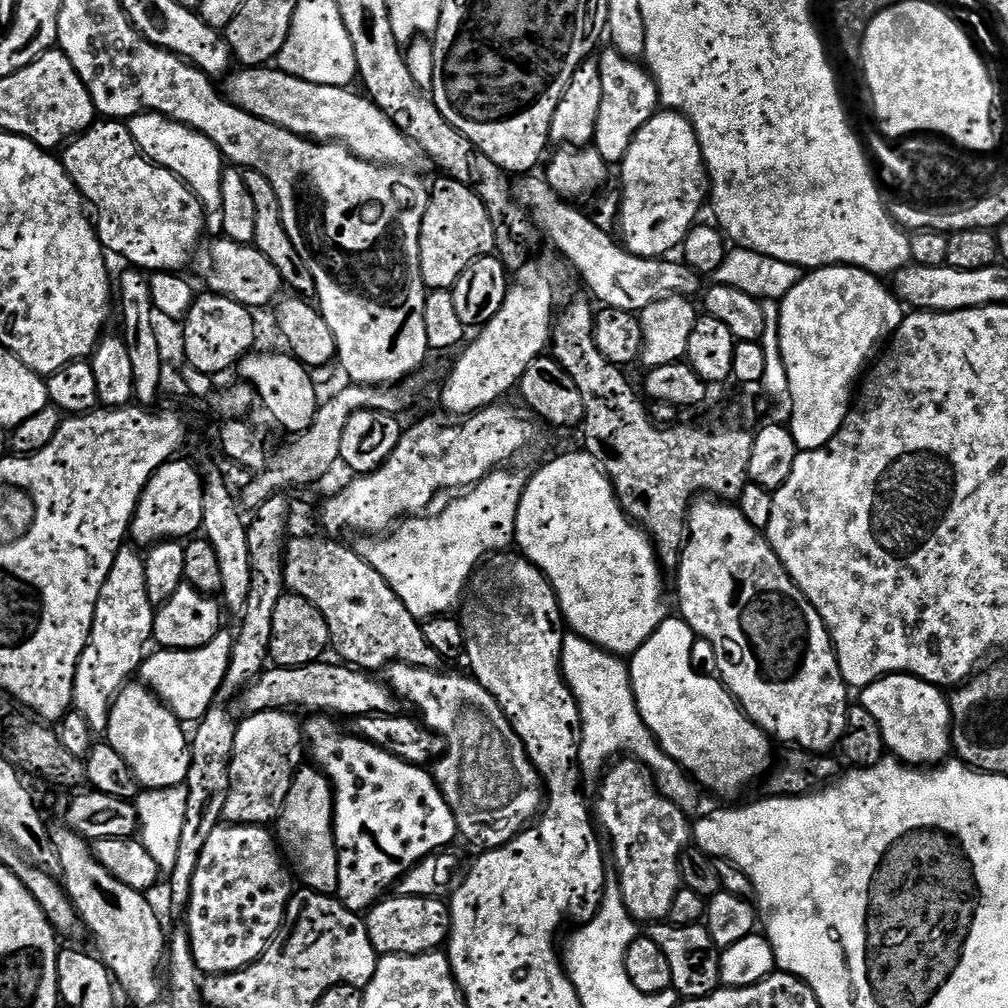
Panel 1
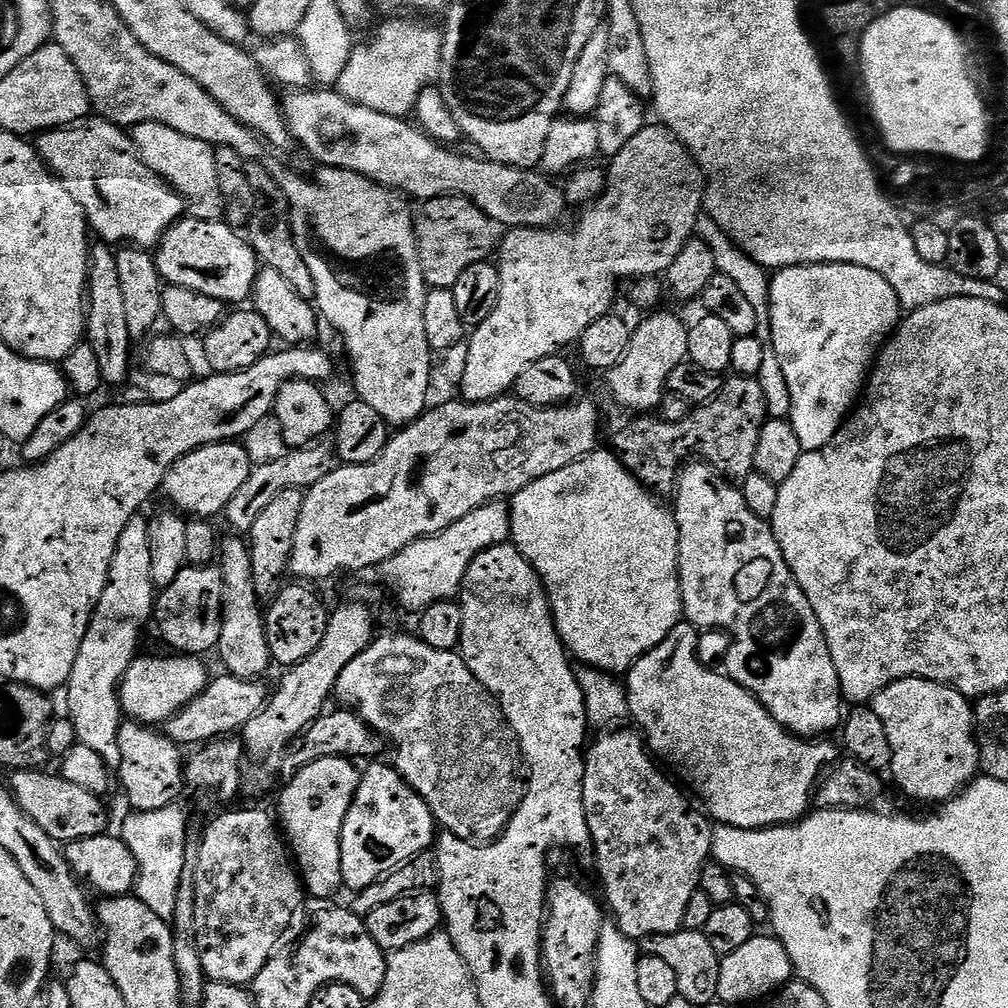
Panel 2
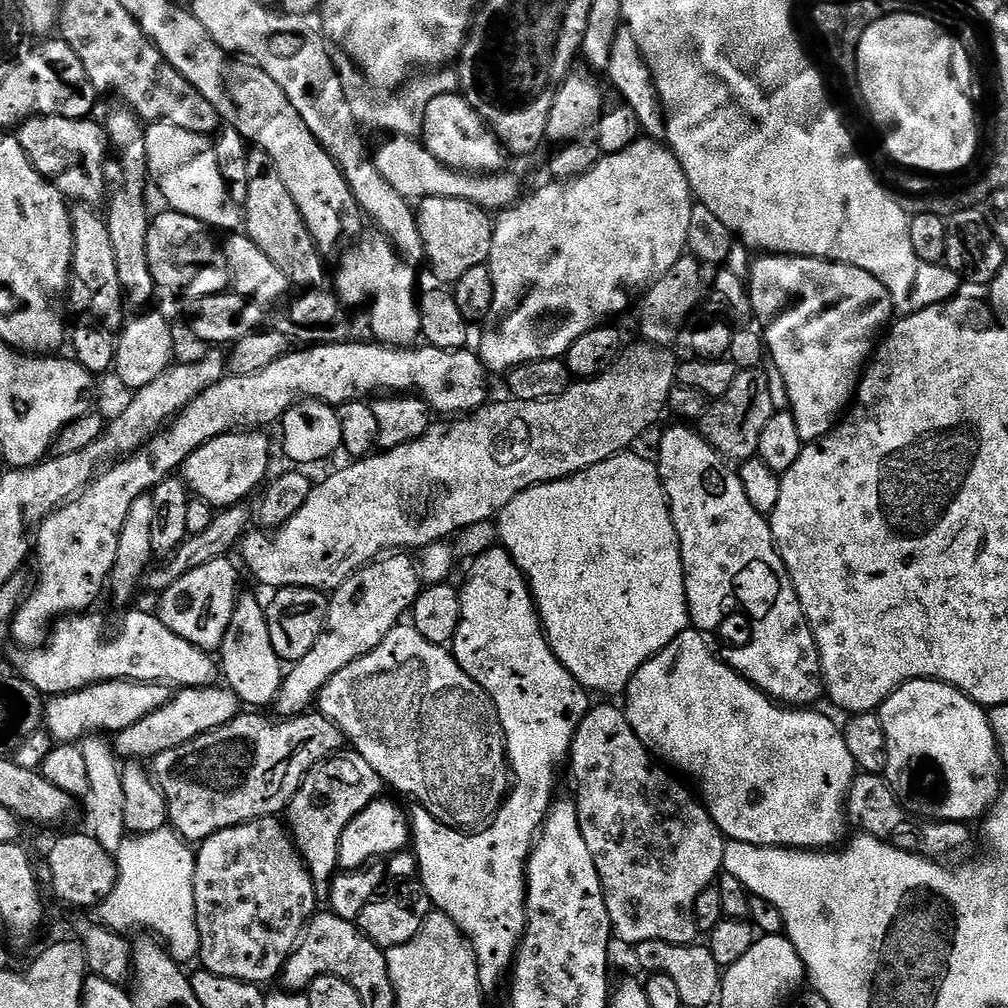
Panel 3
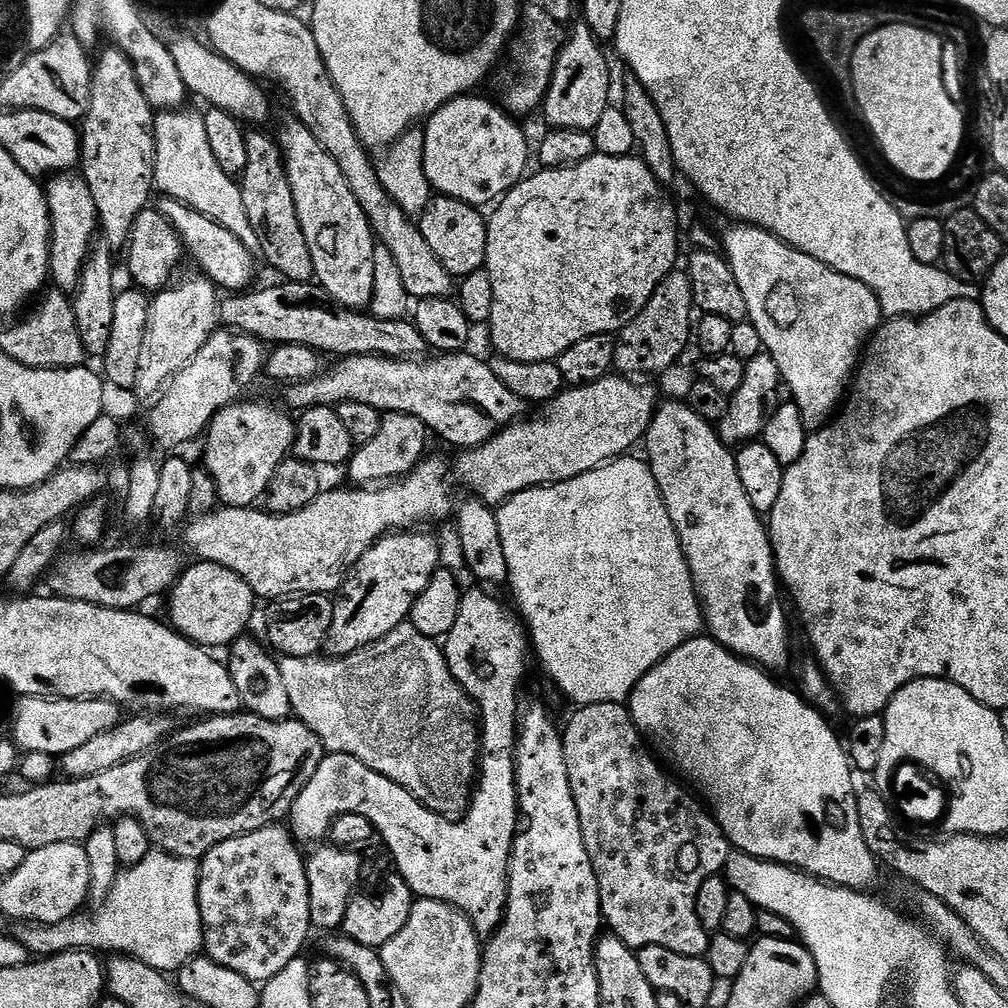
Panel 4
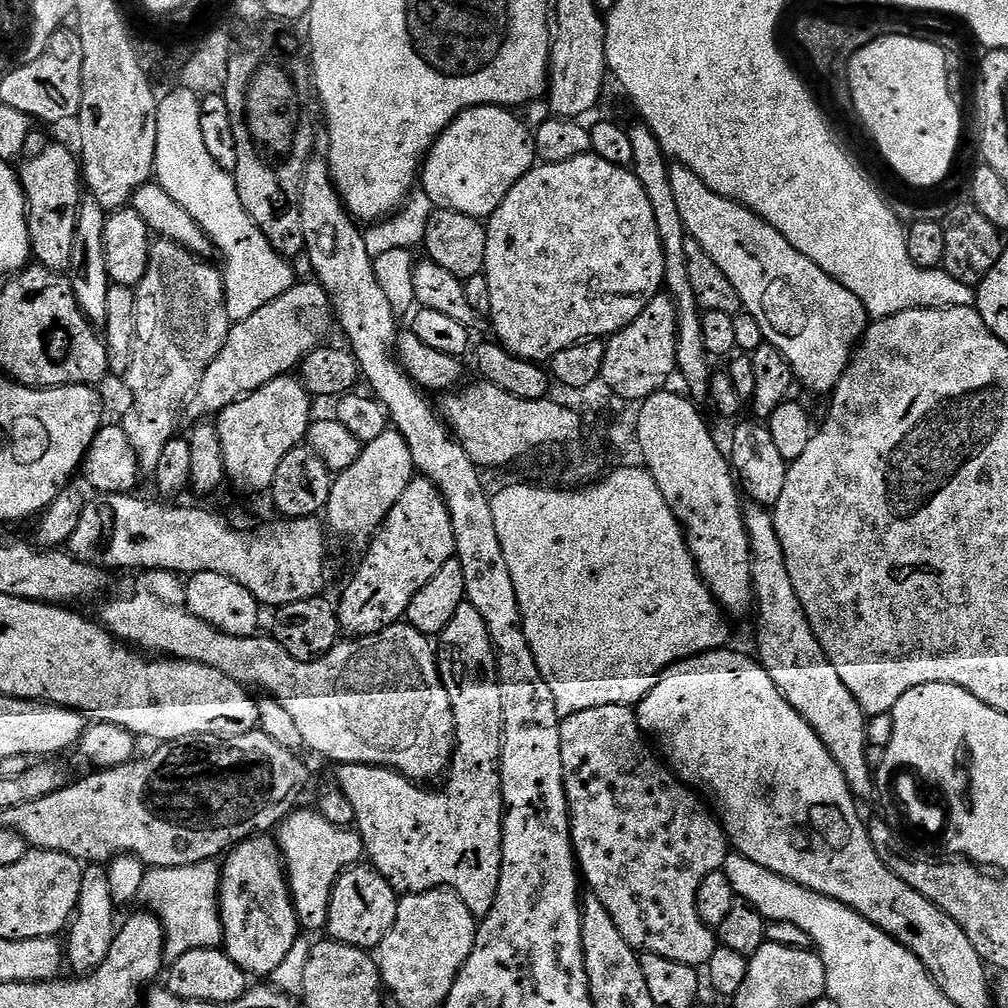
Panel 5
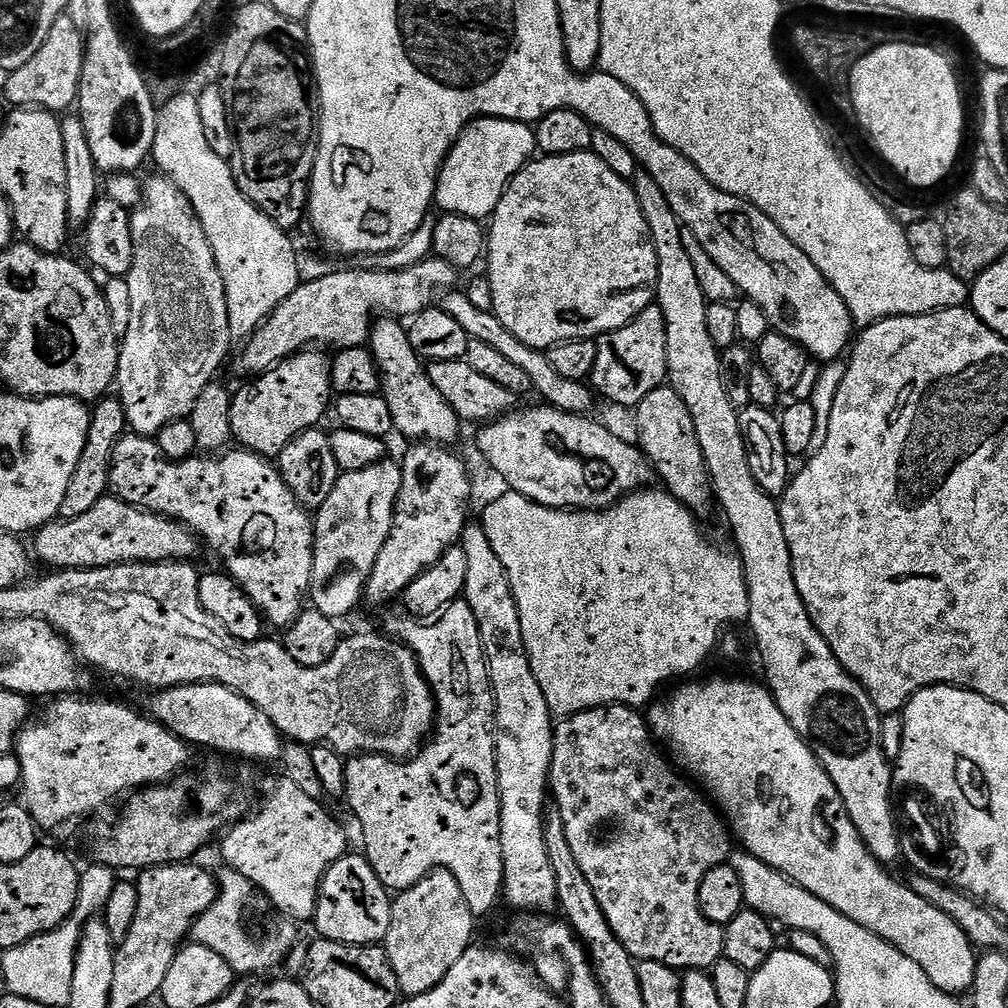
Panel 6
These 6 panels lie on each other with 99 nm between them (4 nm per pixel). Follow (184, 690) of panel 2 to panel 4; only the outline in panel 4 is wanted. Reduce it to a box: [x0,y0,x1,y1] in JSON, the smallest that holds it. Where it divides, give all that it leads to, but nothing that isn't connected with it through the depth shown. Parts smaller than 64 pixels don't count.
[11,696,122,758]

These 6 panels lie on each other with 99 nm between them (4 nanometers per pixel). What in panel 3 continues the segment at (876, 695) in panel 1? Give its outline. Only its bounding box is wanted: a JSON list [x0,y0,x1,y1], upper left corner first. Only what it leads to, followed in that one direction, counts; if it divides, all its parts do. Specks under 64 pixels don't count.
[878,680,1002,822]

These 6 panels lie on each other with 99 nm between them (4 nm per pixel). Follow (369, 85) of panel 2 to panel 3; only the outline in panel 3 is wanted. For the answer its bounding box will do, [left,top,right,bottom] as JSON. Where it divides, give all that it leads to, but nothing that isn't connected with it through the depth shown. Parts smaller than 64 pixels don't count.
[338,62,460,138]

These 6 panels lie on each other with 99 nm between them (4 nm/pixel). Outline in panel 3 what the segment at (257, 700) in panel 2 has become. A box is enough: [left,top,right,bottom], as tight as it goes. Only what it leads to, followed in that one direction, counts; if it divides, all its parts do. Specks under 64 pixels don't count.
[114,687,242,762]

